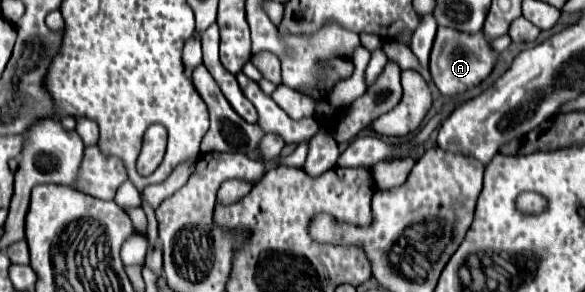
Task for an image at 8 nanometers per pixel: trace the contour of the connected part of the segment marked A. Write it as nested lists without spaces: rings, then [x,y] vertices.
[[[438,27],[434,47],[430,53],[430,73],[432,73],[434,85],[440,89],[444,97],[454,97],[476,87],[480,81],[484,81],[490,75],[490,71],[494,69],[494,63],[496,63],[496,53],[490,49],[490,43],[484,37],[484,33],[468,35],[456,29]]]

